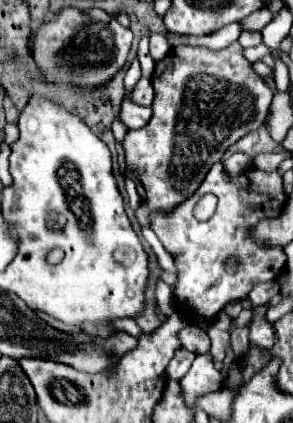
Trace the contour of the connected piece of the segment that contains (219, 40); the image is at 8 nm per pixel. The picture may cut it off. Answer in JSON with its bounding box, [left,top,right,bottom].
[168,21,242,49]

